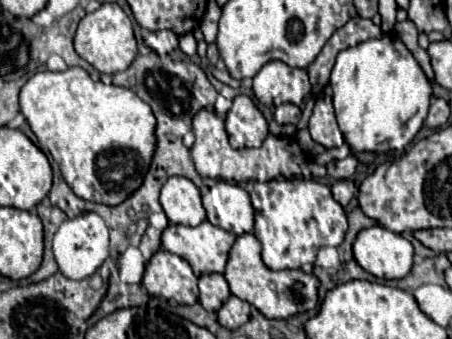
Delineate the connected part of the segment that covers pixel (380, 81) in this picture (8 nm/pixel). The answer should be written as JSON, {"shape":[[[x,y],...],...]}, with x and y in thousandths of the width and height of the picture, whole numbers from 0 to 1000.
{"shape":[[[850,100],[845,112],[823,112],[748,153],[743,189],[730,218],[730,254],[748,372],[761,395],[765,425],[788,448],[894,442],[934,378],[956,289],[956,254],[942,218],[934,212],[929,189],[920,189],[894,124],[881,118],[872,100]]]}

